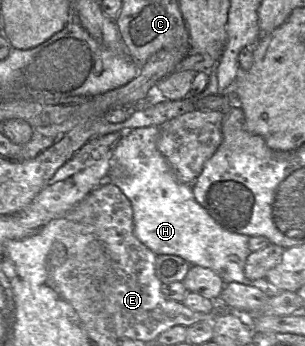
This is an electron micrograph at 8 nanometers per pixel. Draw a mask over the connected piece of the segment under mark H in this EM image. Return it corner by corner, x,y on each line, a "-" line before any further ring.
158,126
122,129
124,136
117,142
113,152
114,165
110,168
111,184
119,187
132,204
134,233
156,255
177,255
191,265
209,268
216,272
225,284
238,282
255,286
264,292
273,289
266,279
252,281
244,274
244,265
251,251
249,236
229,232
219,226
195,199
192,184
180,181
166,158
157,149

